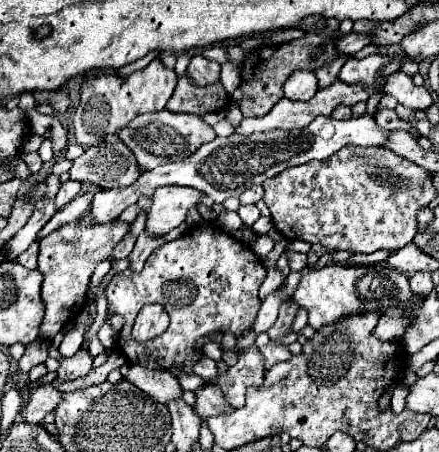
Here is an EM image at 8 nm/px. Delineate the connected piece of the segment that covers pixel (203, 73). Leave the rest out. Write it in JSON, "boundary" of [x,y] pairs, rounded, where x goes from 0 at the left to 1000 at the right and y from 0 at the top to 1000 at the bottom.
{"boundary":[[[446,119],[428,146],[428,164],[442,177],[442,186],[474,190],[474,186],[487,186],[492,177],[501,177],[501,142]]]}

